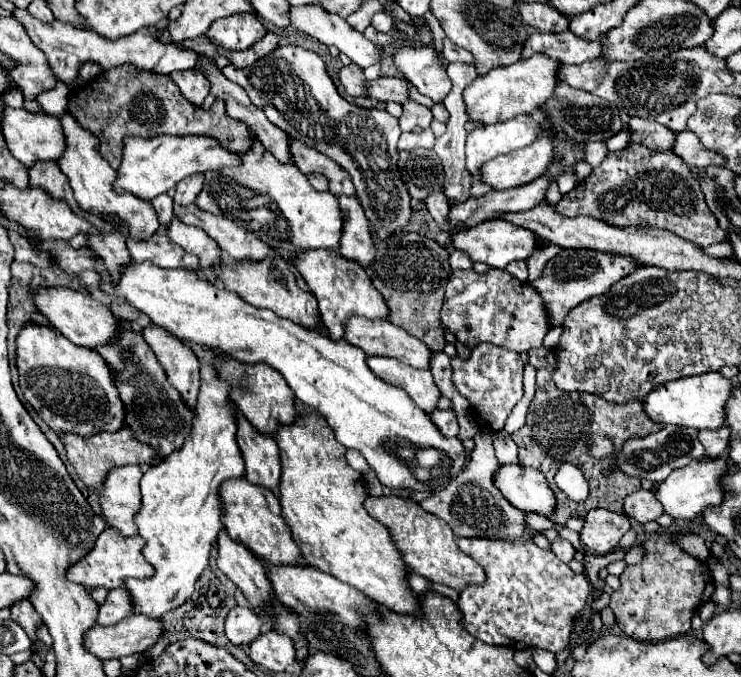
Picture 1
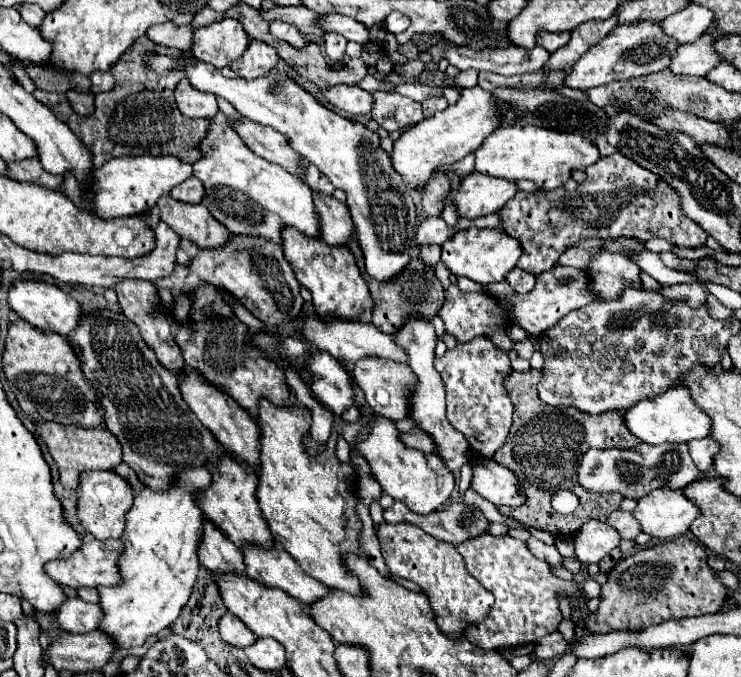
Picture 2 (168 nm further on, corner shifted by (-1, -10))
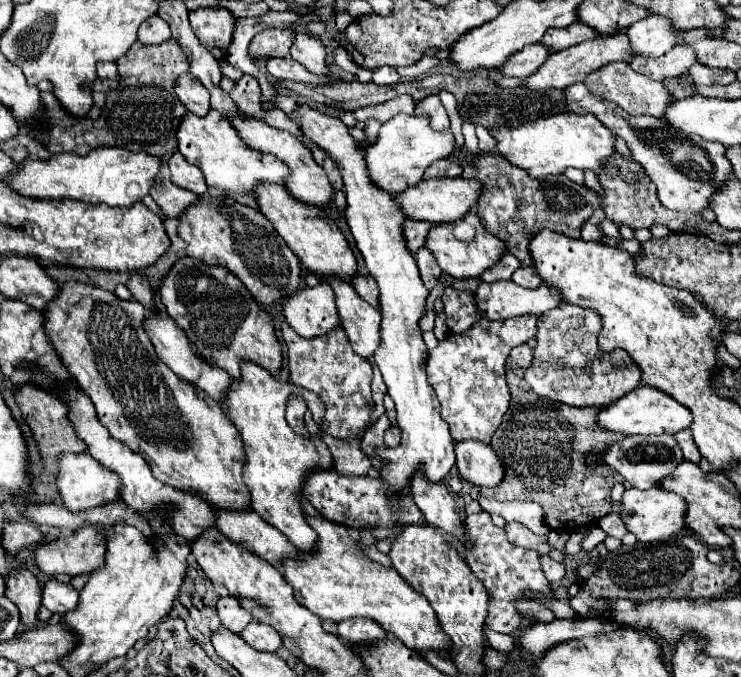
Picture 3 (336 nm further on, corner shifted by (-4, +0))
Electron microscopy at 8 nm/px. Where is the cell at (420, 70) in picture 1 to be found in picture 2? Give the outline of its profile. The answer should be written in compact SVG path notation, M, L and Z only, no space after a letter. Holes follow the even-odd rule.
M440 96L440 98L428 98L428 100L422 102L422 112L424 112L424 116L432 116L434 112L444 110L446 106L448 106L448 102L446 102L444 96Z

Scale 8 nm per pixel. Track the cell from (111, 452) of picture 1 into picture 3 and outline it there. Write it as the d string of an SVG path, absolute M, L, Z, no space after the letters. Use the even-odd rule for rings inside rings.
M25 386L21 392L15 392L15 400L23 412L23 418L27 420L27 424L33 430L33 436L39 444L39 452L43 456L45 462L45 470L49 474L57 474L59 468L59 456L65 452L87 452L85 442L75 434L73 422L69 420L69 408L57 400L53 394L33 388L33 386Z

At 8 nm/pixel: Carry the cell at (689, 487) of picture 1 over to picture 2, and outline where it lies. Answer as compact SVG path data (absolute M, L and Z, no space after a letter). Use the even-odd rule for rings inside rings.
M660 488L640 498L632 514L640 522L644 534L664 542L686 534L694 518L700 516L700 510L682 494L682 490Z

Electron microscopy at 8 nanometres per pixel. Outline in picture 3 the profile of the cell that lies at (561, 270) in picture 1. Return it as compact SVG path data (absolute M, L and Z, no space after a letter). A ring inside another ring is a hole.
M501 280L493 284L481 282L475 298L485 318L507 320L523 314L541 316L543 312L563 302L563 296L559 292L559 288L551 288L547 282L541 282L535 290L527 290L513 280Z

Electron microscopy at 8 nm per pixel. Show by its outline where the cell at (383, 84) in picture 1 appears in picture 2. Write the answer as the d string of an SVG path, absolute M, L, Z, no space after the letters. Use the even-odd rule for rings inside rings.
M336 84L326 90L320 90L326 100L336 106L338 110L346 114L370 114L372 108L372 94L366 90L360 90L358 86L346 86L346 84Z

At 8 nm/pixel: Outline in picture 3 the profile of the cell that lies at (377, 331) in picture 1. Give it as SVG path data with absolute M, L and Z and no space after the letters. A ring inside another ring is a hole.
M327 282L299 290L283 306L283 314L289 326L303 338L325 336L335 328L341 328L333 288Z

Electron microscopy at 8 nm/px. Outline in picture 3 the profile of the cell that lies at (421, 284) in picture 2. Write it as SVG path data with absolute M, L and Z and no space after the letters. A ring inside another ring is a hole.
M359 258L359 270L357 270L355 278L351 280L351 284L353 284L353 288L357 290L357 294L359 294L365 302L369 302L375 310L379 310L379 288L377 288L377 282L375 282L375 278L367 272L367 268L365 268L365 264L363 264L361 258Z

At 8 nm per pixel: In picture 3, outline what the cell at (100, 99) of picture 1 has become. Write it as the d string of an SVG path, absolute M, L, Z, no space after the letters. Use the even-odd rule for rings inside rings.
M171 38L167 42L149 46L143 42L135 42L125 56L117 60L119 68L119 86L107 94L107 102L101 110L101 116L91 120L87 116L69 114L57 96L51 92L41 92L43 102L47 104L51 116L51 132L47 138L47 148L57 152L75 152L89 154L95 148L127 148L133 152L147 152L153 156L169 158L177 152L177 130L181 118L187 114L185 106L179 102L173 90L173 78L189 72L189 60L179 44Z

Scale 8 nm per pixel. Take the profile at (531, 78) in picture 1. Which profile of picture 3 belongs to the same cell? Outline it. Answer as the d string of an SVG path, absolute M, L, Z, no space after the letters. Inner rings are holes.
M399 114L385 122L379 130L379 140L377 144L371 144L365 150L367 156L367 168L371 180L379 184L383 190L389 192L403 192L405 188L415 186L421 178L423 172L441 158L447 158L455 150L455 136L451 128L445 130L435 130L431 126L429 116L407 116Z

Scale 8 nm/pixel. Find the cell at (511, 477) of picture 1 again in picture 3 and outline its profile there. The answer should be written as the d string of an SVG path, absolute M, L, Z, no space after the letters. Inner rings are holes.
M465 440L455 444L457 470L459 474L475 484L495 488L503 482L503 464L497 458L495 450L477 440Z

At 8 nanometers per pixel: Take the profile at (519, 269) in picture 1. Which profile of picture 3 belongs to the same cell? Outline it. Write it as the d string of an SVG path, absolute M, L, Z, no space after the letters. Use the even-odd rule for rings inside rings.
M519 266L515 272L513 272L513 282L517 282L519 286L523 288L537 288L537 284L541 282L541 278L537 276L535 268L529 268L529 266Z

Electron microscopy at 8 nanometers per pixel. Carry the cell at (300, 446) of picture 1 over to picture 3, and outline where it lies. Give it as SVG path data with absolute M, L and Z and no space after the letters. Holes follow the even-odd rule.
M243 362L241 366L241 380L233 380L227 398L223 402L223 408L229 416L229 420L237 426L245 450L247 450L247 464L245 464L245 484L251 492L251 506L253 510L271 526L275 526L279 532L287 536L287 540L303 554L309 554L311 548L315 548L317 534L307 524L307 514L301 508L301 496L303 496L303 484L307 482L307 476L317 470L333 470L335 460L327 448L327 444L319 436L303 438L295 434L287 420L285 420L285 408L289 396L301 396L307 402L307 408L311 410L315 422L319 424L323 418L323 402L313 392L307 392L305 388L287 386L287 382L277 380L275 376L267 374L261 366L253 362Z

